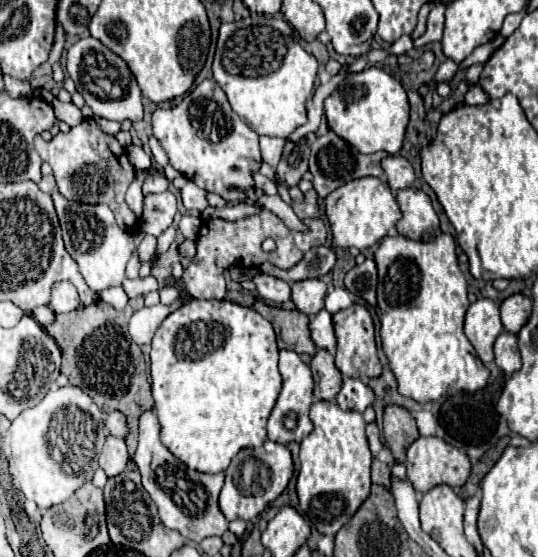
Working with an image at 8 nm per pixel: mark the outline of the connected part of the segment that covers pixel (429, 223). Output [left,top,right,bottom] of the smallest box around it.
[396,189,440,239]

